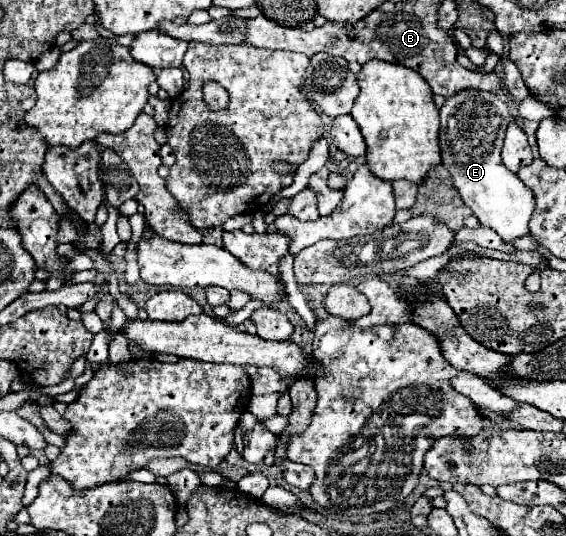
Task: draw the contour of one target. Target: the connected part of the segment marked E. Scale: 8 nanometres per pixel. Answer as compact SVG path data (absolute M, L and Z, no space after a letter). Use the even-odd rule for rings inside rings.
M460 91L460 95L446 99L444 107L440 109L440 119L442 119L442 127L440 127L442 165L450 171L456 191L460 193L462 201L472 209L472 213L478 217L480 225L494 229L508 243L530 235L528 223L530 223L530 217L536 209L534 193L500 159L504 133L506 133L508 121L512 119L508 105L498 95L488 93L488 91Z

